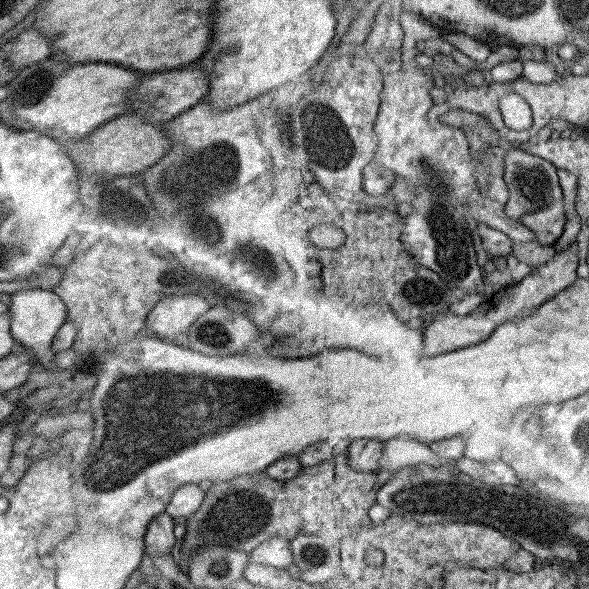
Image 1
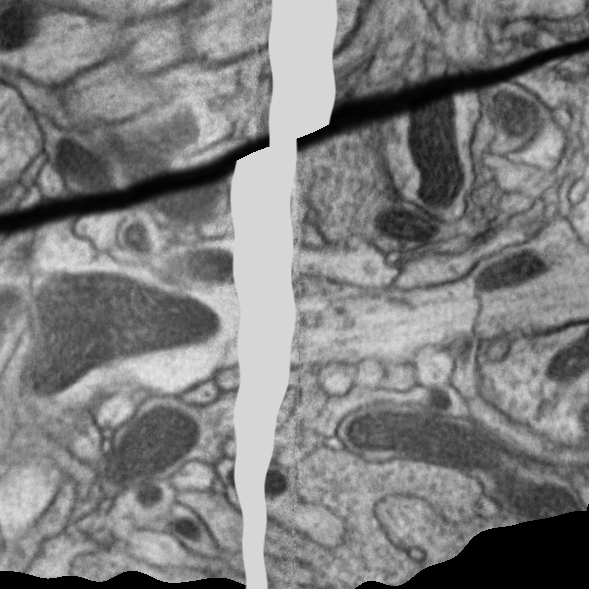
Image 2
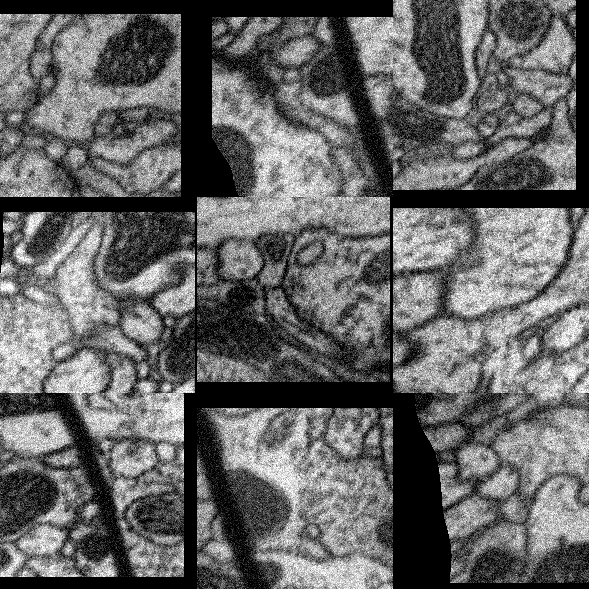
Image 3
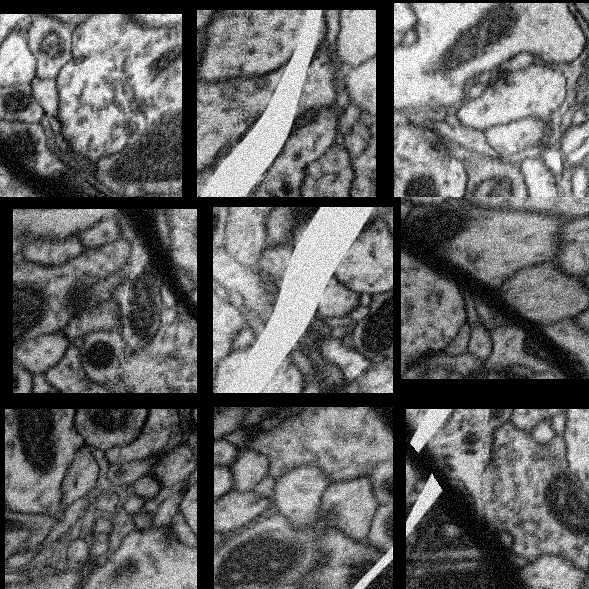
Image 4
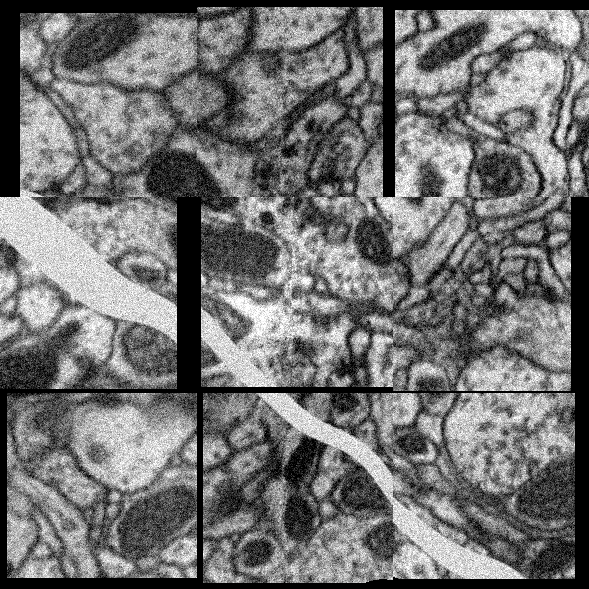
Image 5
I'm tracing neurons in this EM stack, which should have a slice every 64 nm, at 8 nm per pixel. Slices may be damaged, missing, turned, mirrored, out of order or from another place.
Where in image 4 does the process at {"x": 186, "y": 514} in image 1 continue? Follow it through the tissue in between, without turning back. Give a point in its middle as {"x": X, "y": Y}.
{"x": 372, "y": 263}

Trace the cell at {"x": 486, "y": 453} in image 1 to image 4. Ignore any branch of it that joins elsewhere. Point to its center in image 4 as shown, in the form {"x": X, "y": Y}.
{"x": 13, "y": 65}

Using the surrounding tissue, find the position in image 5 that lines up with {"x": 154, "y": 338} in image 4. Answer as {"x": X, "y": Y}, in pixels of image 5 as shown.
{"x": 314, "y": 528}

